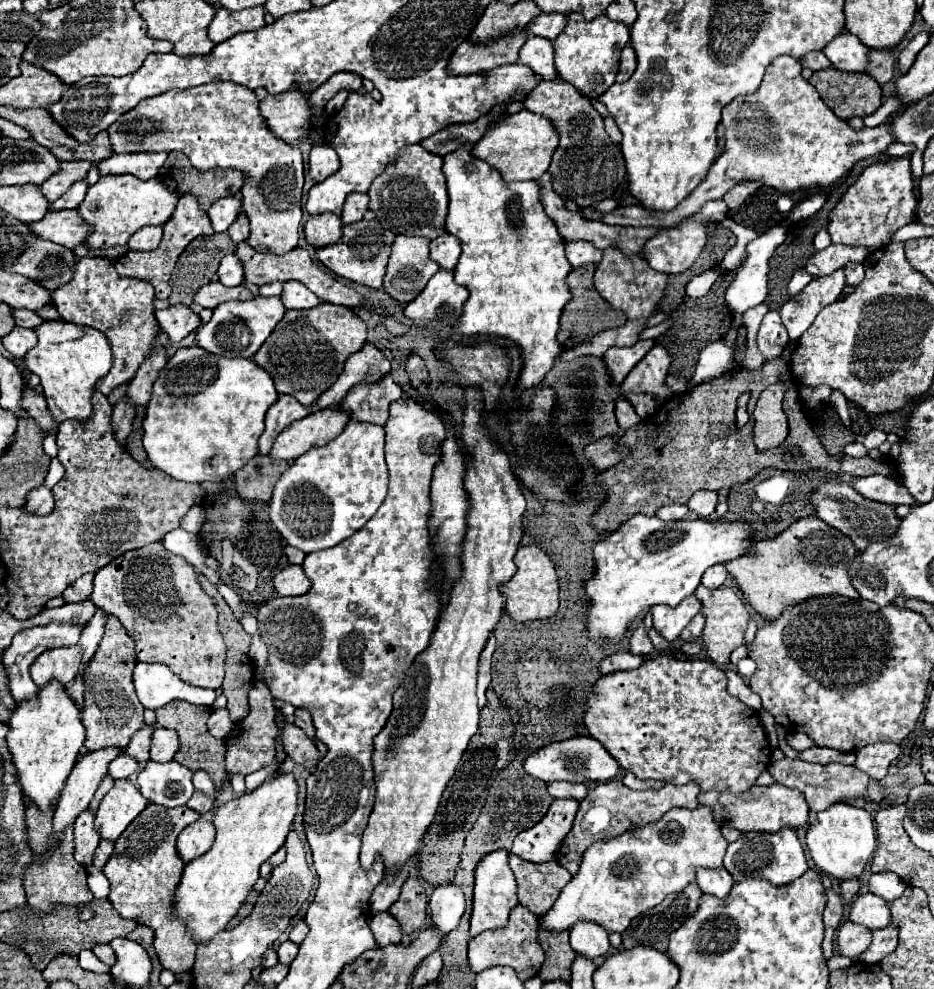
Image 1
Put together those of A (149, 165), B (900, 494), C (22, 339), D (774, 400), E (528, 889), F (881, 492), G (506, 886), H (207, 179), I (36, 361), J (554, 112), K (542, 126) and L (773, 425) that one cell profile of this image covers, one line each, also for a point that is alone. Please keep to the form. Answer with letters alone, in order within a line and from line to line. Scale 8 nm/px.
A
B F
C
D L
E
G
H
I
J
K

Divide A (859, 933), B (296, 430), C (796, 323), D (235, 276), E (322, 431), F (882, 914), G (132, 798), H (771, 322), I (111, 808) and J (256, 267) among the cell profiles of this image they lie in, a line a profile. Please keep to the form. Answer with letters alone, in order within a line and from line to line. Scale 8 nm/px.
A
B E
C
D
F
G I
H
J

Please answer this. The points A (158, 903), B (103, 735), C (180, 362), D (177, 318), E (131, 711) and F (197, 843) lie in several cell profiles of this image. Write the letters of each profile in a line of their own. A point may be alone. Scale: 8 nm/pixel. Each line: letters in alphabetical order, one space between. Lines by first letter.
A
B E
C
D
F

